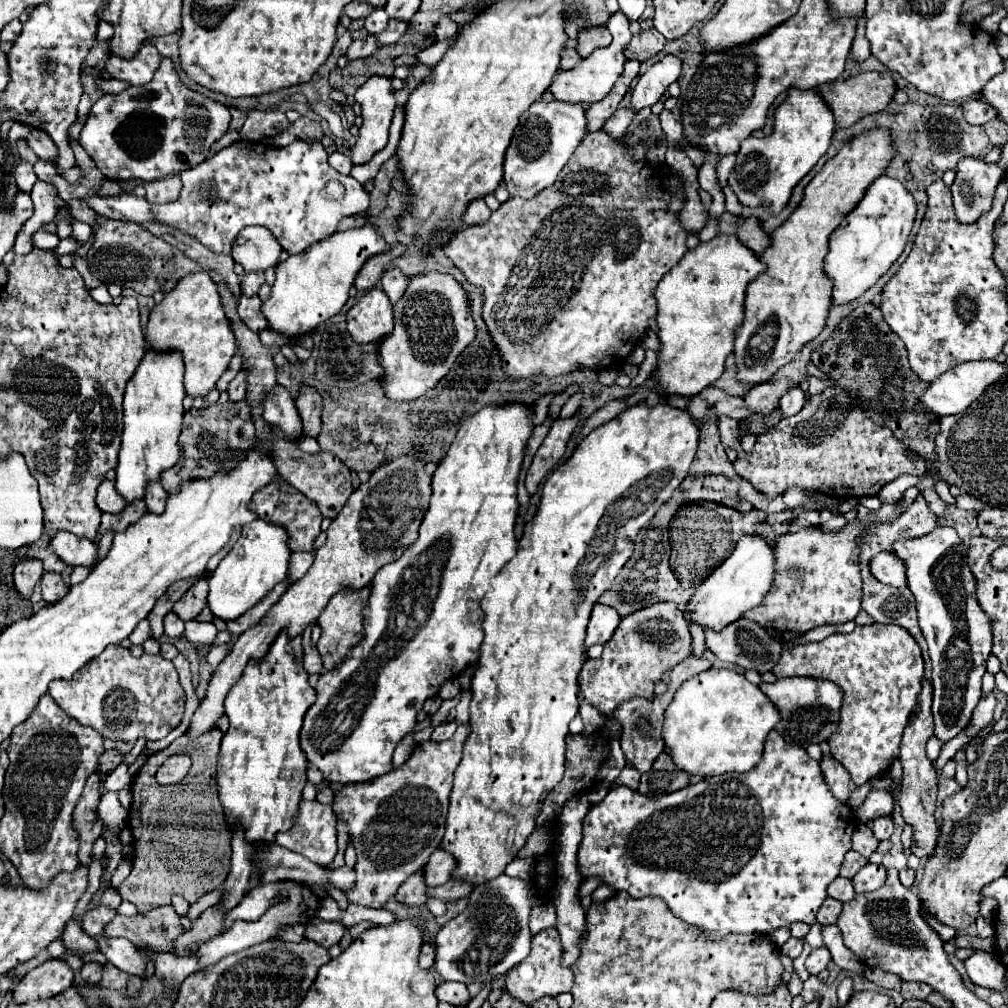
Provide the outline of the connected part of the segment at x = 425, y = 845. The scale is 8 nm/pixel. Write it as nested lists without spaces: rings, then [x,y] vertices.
[[[464,724],[446,742],[424,742],[400,768],[378,776],[378,780],[344,784],[334,796],[332,810],[348,826],[358,856],[354,866],[356,886],[348,894],[348,902],[382,908],[406,876],[426,866],[444,836],[452,774],[462,758],[462,744],[468,732],[470,728]]]

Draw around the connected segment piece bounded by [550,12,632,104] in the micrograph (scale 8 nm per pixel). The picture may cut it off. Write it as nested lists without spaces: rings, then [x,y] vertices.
[[[622,12],[612,14],[610,20],[608,20],[608,24],[612,24],[612,36],[614,36],[614,40],[610,42],[610,46],[594,50],[590,56],[582,58],[576,68],[560,70],[554,76],[554,82],[552,82],[550,90],[552,90],[552,94],[554,94],[556,100],[562,100],[562,102],[580,102],[580,104],[594,104],[594,102],[602,100],[610,92],[610,88],[614,86],[614,82],[618,80],[618,76],[624,70],[624,64],[626,64],[624,50],[626,50],[626,46],[632,40],[632,32],[628,28],[630,20]]]

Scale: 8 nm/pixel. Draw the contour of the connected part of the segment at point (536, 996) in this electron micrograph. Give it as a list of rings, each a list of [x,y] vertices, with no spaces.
[[[556,928],[538,932],[532,938],[532,950],[526,956],[526,960],[522,960],[522,964],[516,964],[508,972],[506,992],[526,1006],[530,1006],[534,1000],[540,1000],[544,996],[558,996],[560,992],[570,992],[574,984],[574,972],[560,964],[560,954],[562,954],[562,944],[560,944],[560,936]]]

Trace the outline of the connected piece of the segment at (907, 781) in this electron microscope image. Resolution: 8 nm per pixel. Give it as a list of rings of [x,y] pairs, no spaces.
[[[928,678],[922,680],[922,690],[918,696],[918,704],[912,712],[912,718],[904,730],[904,738],[900,742],[900,762],[904,766],[904,776],[902,776],[902,790],[898,796],[898,804],[902,808],[902,818],[906,824],[914,826],[914,846],[911,852],[918,856],[920,860],[928,860],[938,844],[940,836],[940,824],[934,820],[934,810],[936,810],[936,792],[938,792],[938,778],[936,770],[932,768],[930,760],[926,760],[926,740],[934,732],[934,720],[932,720],[932,684]]]

